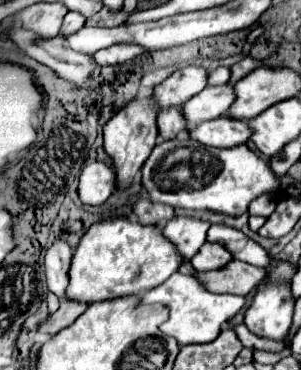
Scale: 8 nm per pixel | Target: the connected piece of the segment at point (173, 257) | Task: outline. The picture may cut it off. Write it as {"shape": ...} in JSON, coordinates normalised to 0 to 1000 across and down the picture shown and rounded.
{"shape":[[[352,592],[306,608],[239,695],[226,732],[233,765],[219,776],[219,808],[279,824],[359,814],[419,797],[472,797],[478,786],[545,765],[591,722],[605,700],[585,668],[551,651],[532,614],[478,614],[458,597]]]}

